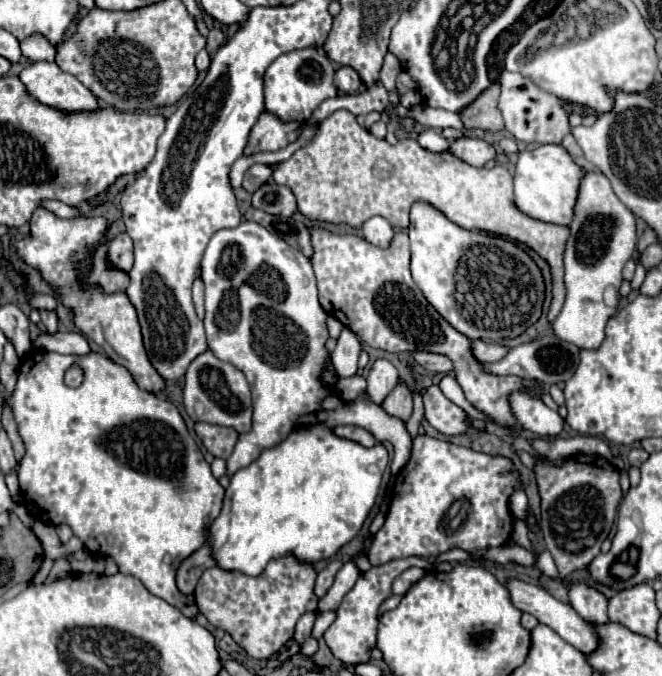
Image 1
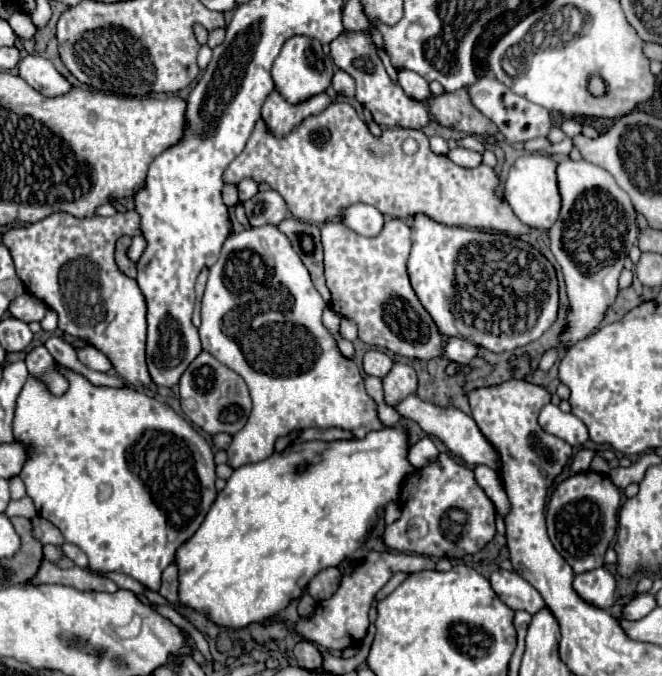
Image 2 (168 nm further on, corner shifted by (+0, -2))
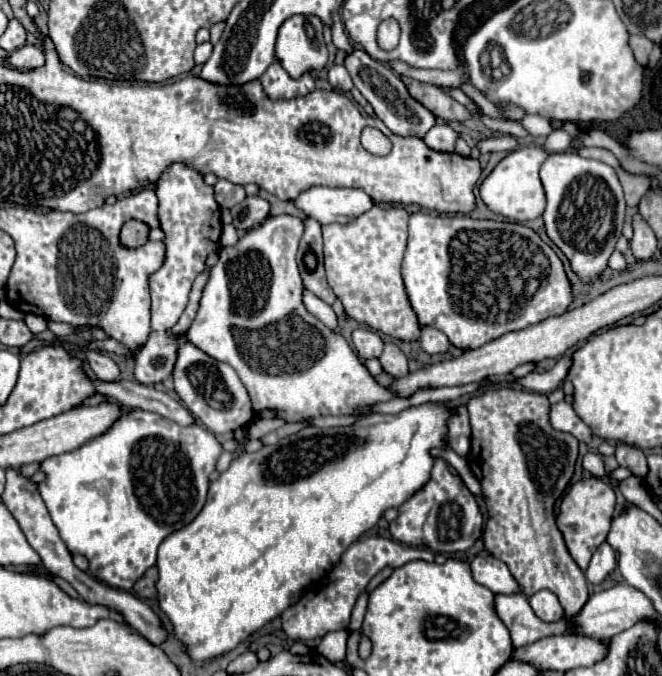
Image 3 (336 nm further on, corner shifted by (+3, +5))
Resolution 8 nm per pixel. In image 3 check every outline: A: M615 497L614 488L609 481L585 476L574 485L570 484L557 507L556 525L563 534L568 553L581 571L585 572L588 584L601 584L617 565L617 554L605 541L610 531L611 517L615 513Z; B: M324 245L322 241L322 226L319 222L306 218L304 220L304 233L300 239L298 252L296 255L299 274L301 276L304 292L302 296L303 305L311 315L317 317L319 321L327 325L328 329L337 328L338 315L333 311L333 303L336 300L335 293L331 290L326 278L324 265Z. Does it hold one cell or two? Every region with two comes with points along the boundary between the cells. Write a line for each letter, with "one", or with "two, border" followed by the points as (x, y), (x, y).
A: two, border (604, 540), (591, 554), (585, 571)
B: two, border (304, 290), (310, 290), (331, 306)

